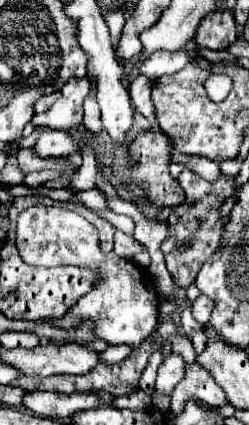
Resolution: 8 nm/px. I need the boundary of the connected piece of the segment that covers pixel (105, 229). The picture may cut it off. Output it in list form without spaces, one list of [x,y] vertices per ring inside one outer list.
[[[76,208],[76,212],[80,212],[86,220],[90,220],[94,226],[96,226],[96,230],[98,230],[98,234],[100,234],[100,246],[102,246],[102,250],[104,252],[110,252],[112,248],[114,248],[114,232],[116,232],[116,228],[108,222],[108,220],[104,220],[104,218],[100,218],[98,214],[94,214],[92,210],[88,210],[88,208]]]

